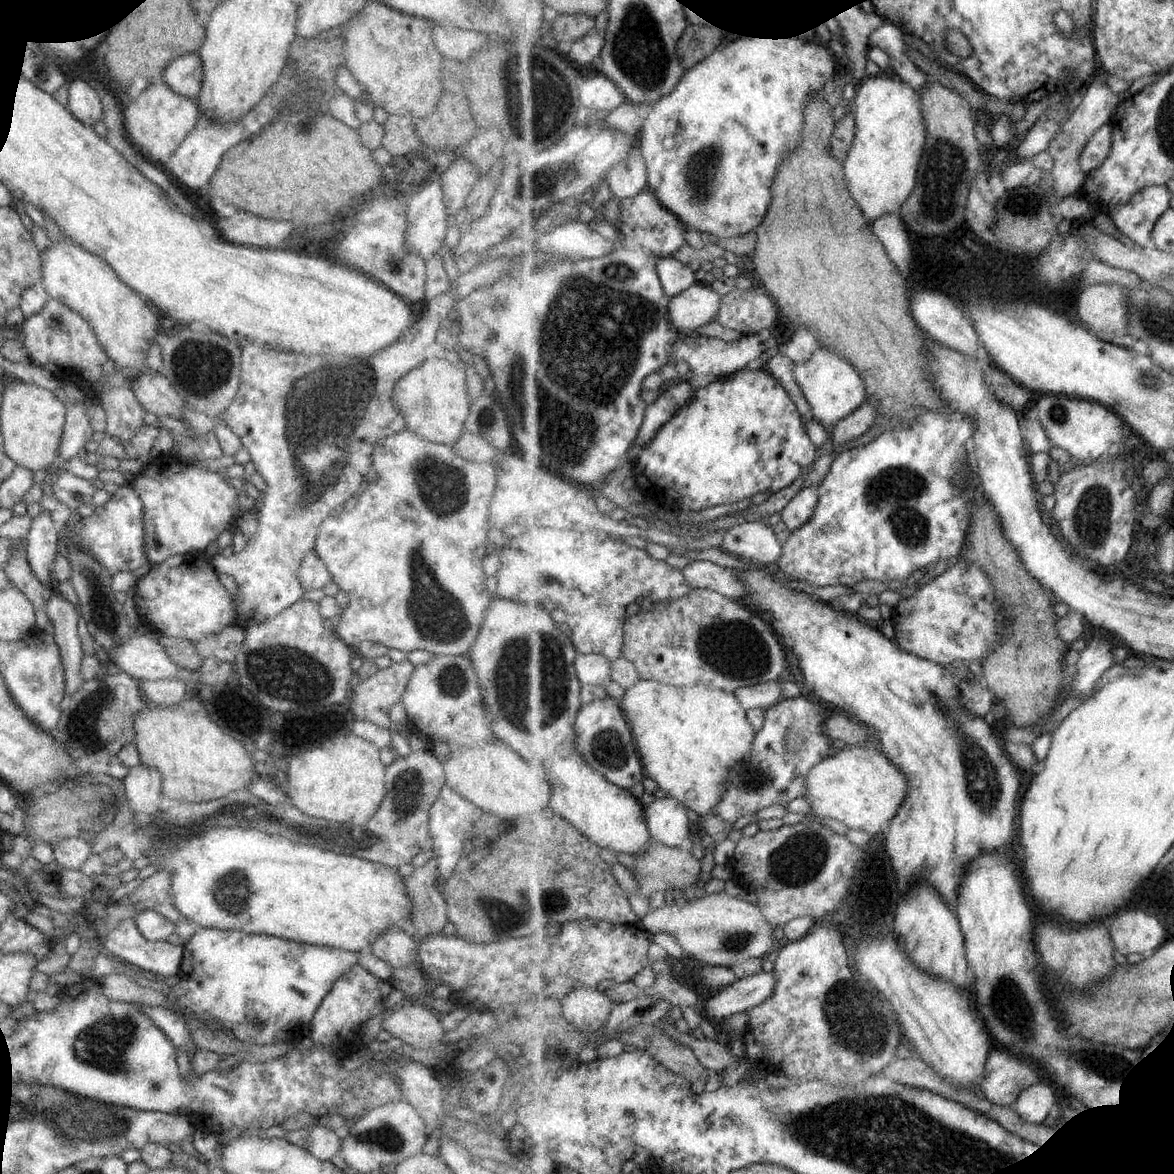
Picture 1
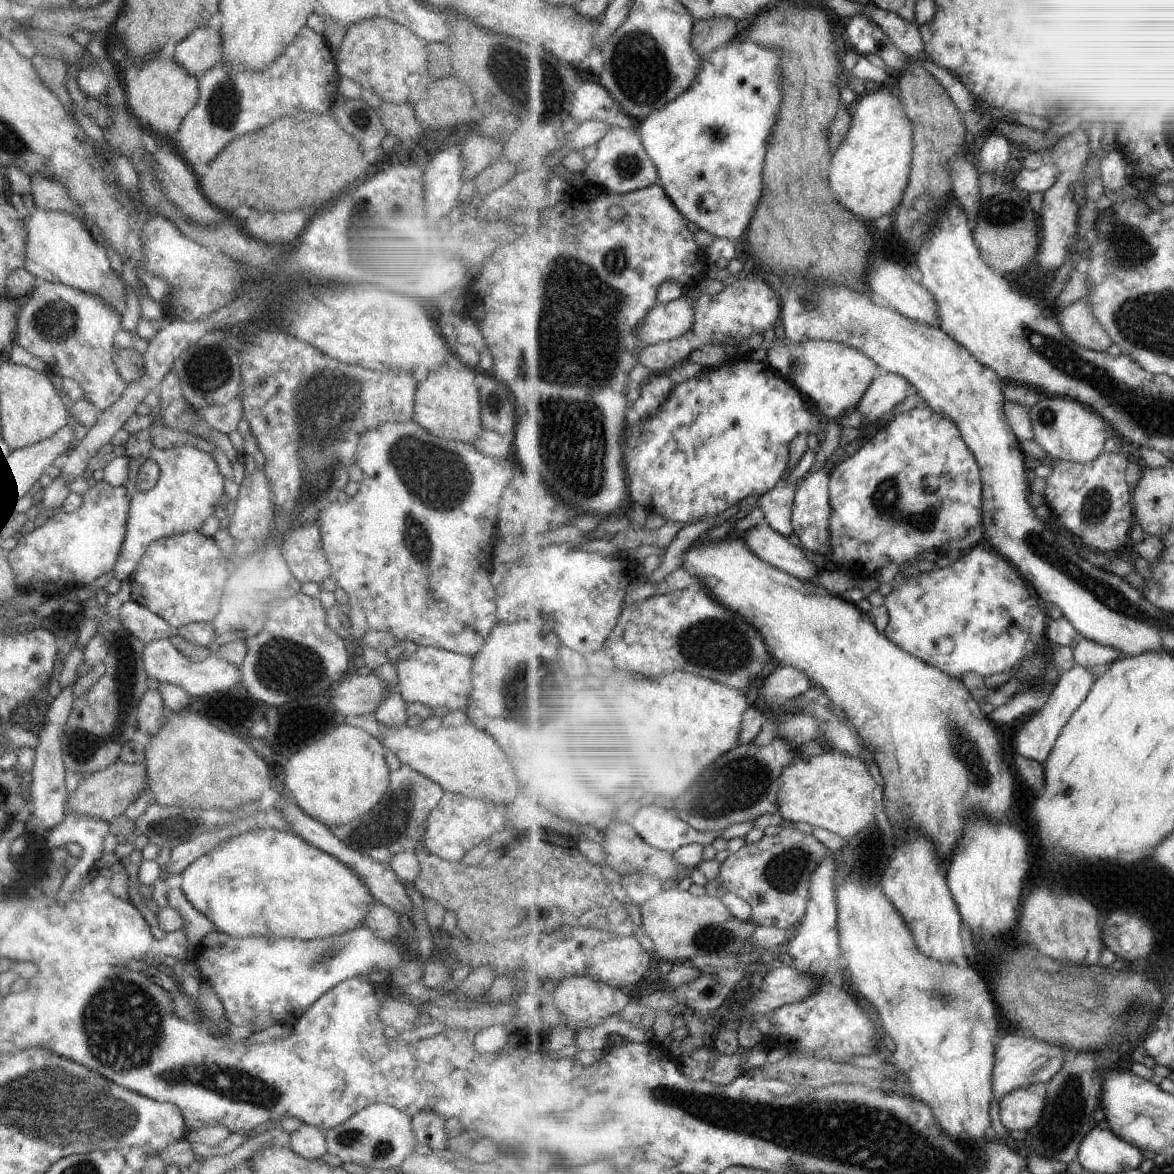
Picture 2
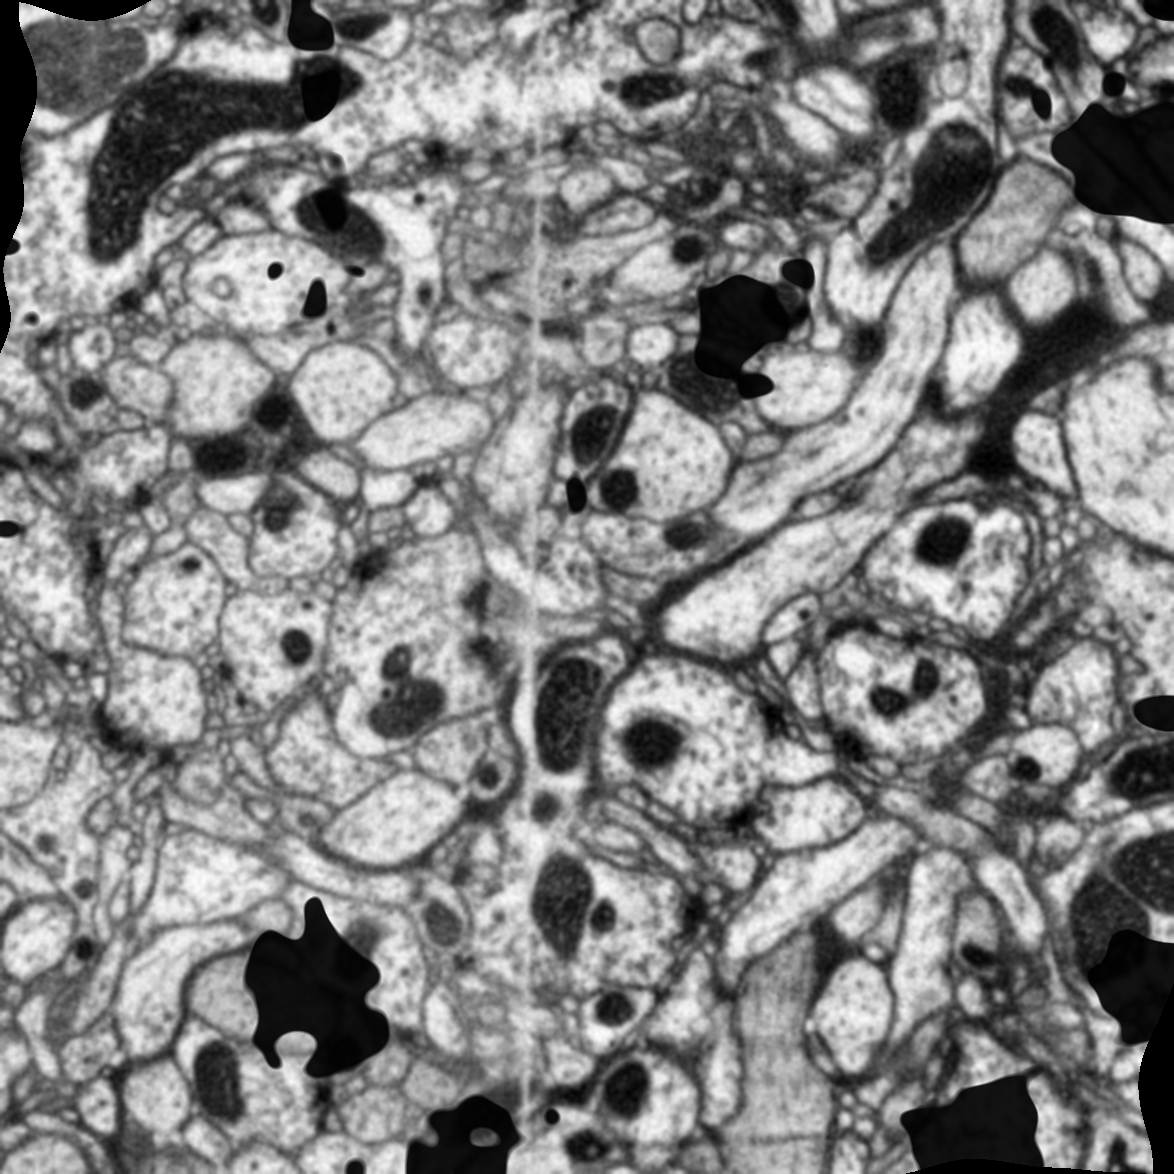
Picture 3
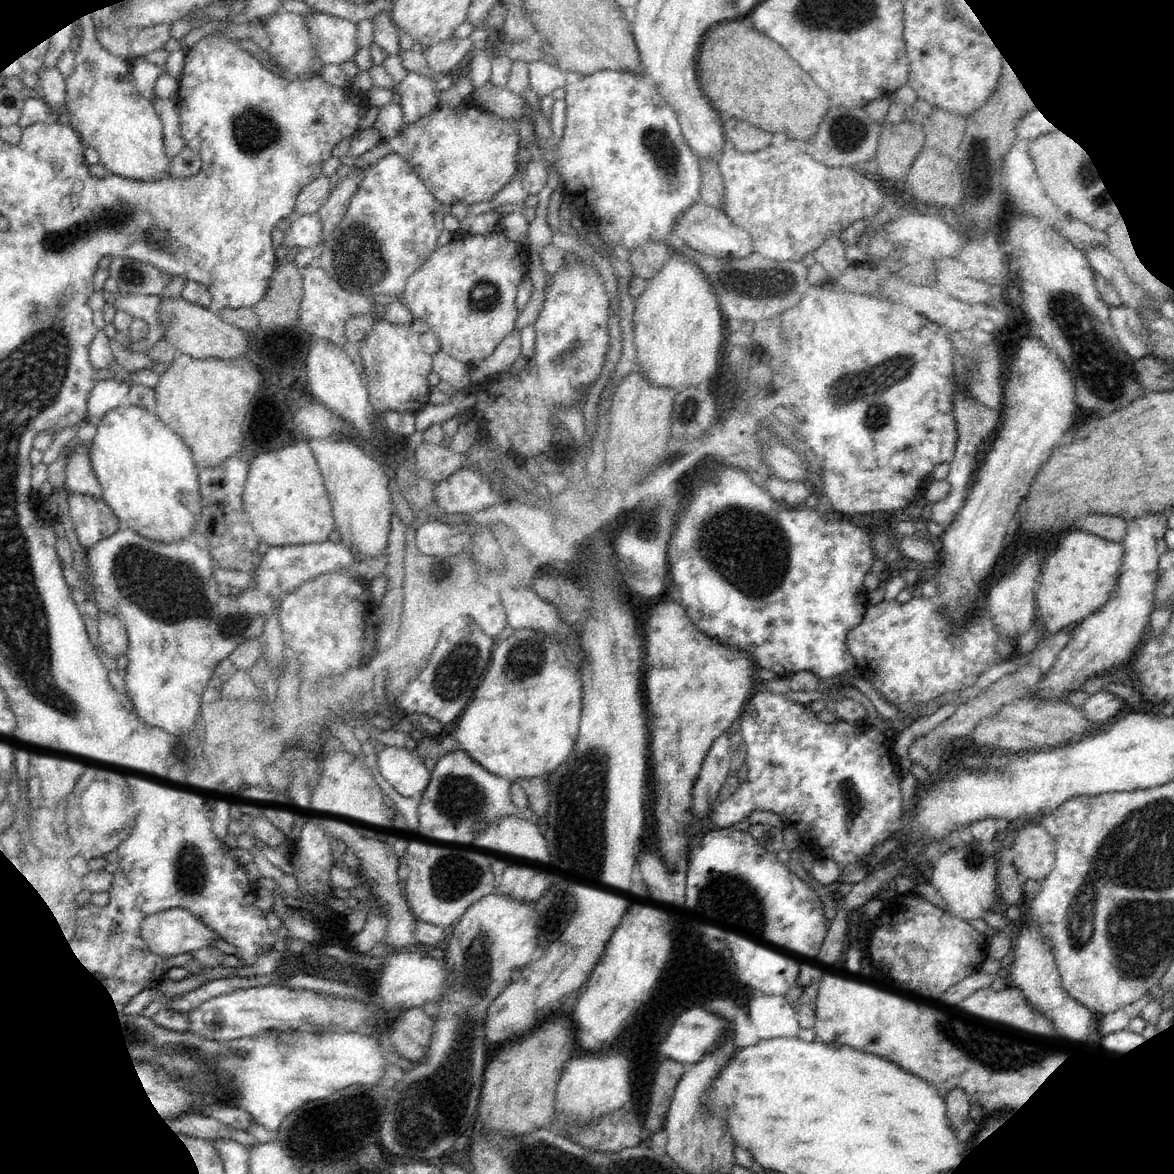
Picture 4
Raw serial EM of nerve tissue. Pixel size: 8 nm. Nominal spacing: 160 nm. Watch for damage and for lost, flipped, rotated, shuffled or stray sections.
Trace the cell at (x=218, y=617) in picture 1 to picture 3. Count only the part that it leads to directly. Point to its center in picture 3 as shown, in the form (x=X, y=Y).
(x=173, y=605)

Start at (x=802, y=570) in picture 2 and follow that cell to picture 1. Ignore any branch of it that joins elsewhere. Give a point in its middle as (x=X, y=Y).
(x=752, y=542)

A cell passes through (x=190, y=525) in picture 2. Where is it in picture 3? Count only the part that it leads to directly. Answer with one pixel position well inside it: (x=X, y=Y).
(x=154, y=699)

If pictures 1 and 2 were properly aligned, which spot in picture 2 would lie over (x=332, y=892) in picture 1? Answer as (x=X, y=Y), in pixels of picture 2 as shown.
(x=328, y=888)

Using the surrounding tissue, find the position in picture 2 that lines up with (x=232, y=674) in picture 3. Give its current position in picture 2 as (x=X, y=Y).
(x=234, y=494)

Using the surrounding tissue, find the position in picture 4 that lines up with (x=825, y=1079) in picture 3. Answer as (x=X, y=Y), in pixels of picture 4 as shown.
(x=1130, y=528)

